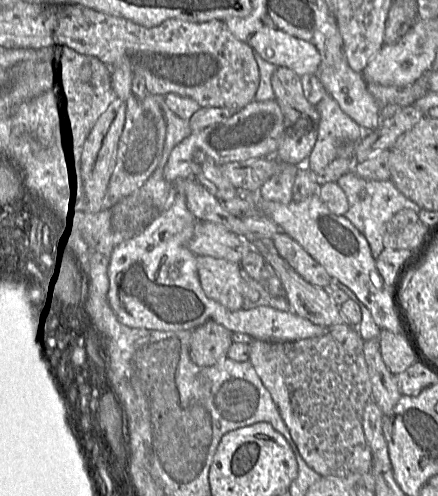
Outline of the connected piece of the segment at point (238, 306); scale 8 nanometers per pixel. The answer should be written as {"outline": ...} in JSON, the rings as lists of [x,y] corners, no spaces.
{"outline":[[[198,255],[197,270],[201,286],[209,298],[229,310],[242,310],[245,284],[238,263]]]}

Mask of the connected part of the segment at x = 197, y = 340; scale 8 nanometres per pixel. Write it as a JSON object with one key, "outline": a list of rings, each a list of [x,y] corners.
{"outline":[[[207,322],[192,331],[190,358],[198,366],[213,366],[227,358],[233,333],[216,322]]]}

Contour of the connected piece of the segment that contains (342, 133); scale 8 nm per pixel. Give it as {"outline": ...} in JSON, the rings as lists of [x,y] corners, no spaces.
{"outline":[[[327,92],[316,105],[320,115],[316,143],[307,159],[307,168],[312,172],[319,172],[329,165],[337,156],[337,149],[343,142],[359,142],[366,134],[366,130],[359,126],[352,118],[342,111],[337,101]]]}

